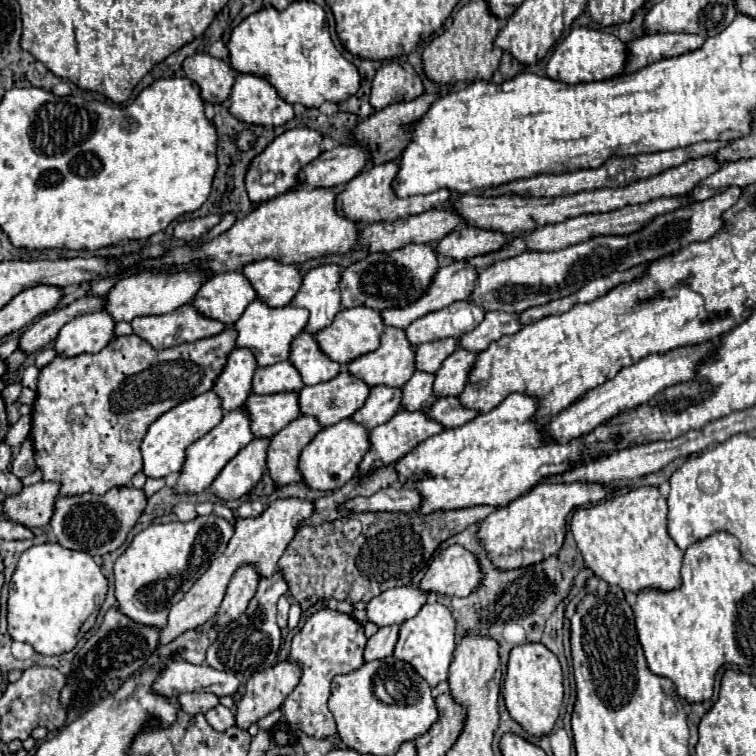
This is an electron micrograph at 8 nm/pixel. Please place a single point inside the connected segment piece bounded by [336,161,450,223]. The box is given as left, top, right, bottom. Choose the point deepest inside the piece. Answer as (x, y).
(369, 198)

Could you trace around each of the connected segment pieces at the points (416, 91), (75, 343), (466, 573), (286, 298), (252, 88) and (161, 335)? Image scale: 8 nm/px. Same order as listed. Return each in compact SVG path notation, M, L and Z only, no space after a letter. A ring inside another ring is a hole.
M390 61L382 65L372 81L372 93L370 93L370 105L378 111L386 105L396 101L396 95L404 91L404 99L416 99L424 93L422 81L412 69L410 63L402 61Z
M106 311L88 313L68 321L56 335L54 351L60 357L98 353L114 339L114 319Z
M450 545L448 549L434 555L432 565L428 567L428 571L424 573L424 577L420 581L420 589L424 593L436 593L436 595L448 595L448 597L466 597L480 585L480 579L482 579L482 573L480 573L476 557L460 545Z
M274 259L248 263L242 275L254 287L258 299L268 307L284 307L296 295L302 283L302 275L296 265L284 265Z
M236 75L228 111L248 125L280 127L294 117L292 105L282 101L276 89L262 77Z
M182 305L166 315L136 317L132 321L132 329L140 339L150 343L154 349L168 349L188 341L218 335L226 329L226 325L200 315L190 305Z

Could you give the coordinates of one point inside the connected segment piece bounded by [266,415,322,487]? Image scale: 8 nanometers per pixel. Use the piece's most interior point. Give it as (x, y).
(285, 447)

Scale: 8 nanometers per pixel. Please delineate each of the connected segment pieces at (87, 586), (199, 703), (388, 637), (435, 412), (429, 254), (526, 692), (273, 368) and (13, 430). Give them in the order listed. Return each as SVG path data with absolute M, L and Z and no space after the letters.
M58 543L34 545L20 555L10 579L8 633L14 641L30 643L36 653L68 653L94 627L106 591L108 581L88 553L70 551Z
M196 691L196 693L180 693L178 695L178 703L180 709L196 715L196 713L206 713L208 709L218 705L218 697L214 693L204 693L204 691Z
M388 625L388 627L380 627L366 643L364 649L364 661L374 661L374 659L384 659L390 657L398 639L398 631L400 625Z
M440 397L436 399L436 405L432 405L428 411L428 417L432 417L432 421L440 421L440 425L444 425L444 429L454 429L460 425L466 425L468 421L472 421L478 411L472 409L464 409L458 401L458 397Z
M406 245L392 253L372 253L366 259L346 267L340 277L342 307L368 305L376 311L386 307L404 307L410 301L416 301L432 283L434 273L438 271L438 255L432 245Z
M524 643L512 647L502 695L510 711L510 717L518 721L526 733L534 737L548 735L558 719L562 697L564 697L562 667L558 657L542 643Z
M290 361L274 363L270 367L258 367L252 379L252 391L258 395L272 395L284 391L300 391L304 387L300 373Z
M20 419L18 423L14 423L6 435L6 443L10 443L12 447L14 445L20 445L26 437L28 437L28 431L30 431L30 419Z

